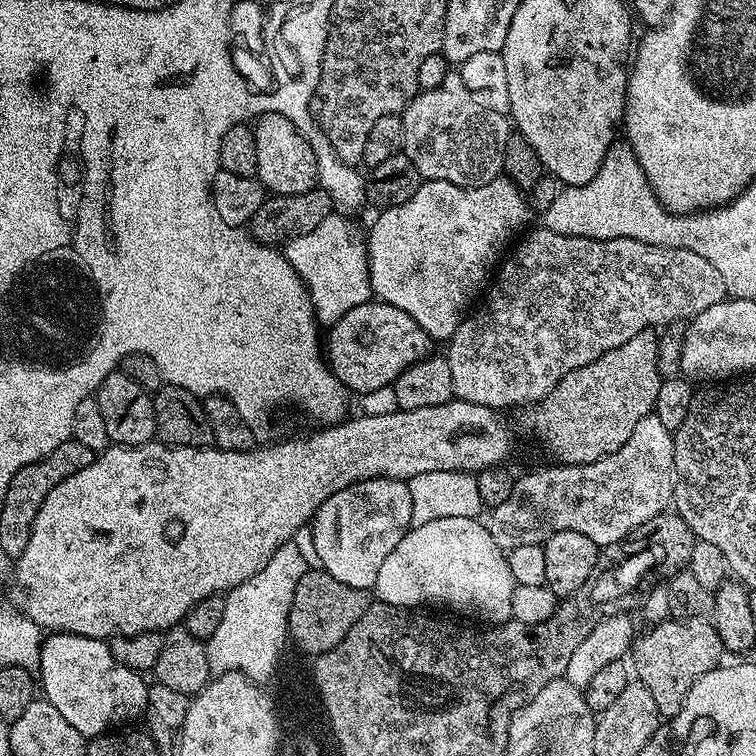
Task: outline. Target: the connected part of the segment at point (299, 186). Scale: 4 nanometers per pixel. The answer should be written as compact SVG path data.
M268 112L255 121L254 131L258 146L256 176L269 193L278 196L301 196L317 187L316 159L307 138L286 118L277 112Z

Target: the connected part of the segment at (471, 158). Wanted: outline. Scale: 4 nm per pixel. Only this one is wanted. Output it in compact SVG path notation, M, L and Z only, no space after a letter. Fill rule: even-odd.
M450 74L438 86L417 91L415 98L408 103L402 115L403 155L408 156L410 162L414 162L418 174L424 180L454 182L454 186L463 188L481 188L491 180L501 179L504 170L504 151L510 135L509 117L478 106L478 102L474 102L474 94L466 90L460 75Z

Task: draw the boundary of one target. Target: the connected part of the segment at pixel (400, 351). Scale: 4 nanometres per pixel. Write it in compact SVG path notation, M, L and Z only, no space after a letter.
M371 299L362 306L354 306L354 310L342 314L336 324L331 325L326 336L326 359L332 369L332 374L337 376L345 389L352 394L363 394L374 390L382 390L383 387L394 385L397 378L406 371L414 362L423 360L433 351L434 341L431 336L410 318L404 310L398 310L398 306L383 304L378 299Z

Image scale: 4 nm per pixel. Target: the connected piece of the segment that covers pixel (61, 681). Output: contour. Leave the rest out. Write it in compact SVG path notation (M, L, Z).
M53 632L43 637L40 645L40 667L38 669L38 688L42 693L43 699L50 702L50 706L54 706L54 710L58 710L58 714L62 714L62 718L66 718L66 722L70 722L70 726L74 726L74 730L78 730L78 734L82 734L86 738L94 736L103 736L111 733L113 730L119 729L121 726L128 726L131 720L136 720L145 715L148 711L148 689L149 685L144 684L145 677L141 673L130 670L130 666L122 666L122 662L118 662L118 658L114 658L114 654L110 650L110 646L103 640L95 640L94 638L86 638L78 634L70 634L69 632Z

